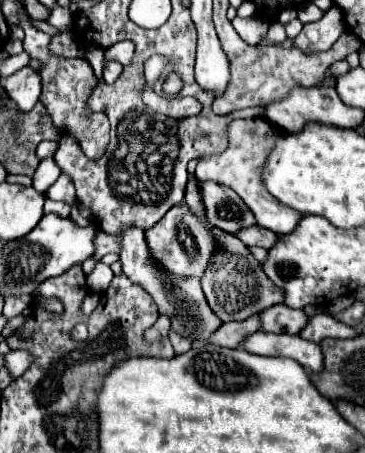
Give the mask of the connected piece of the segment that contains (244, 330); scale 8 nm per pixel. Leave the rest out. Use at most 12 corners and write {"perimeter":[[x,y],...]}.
{"perimeter":[[258,314],[242,322],[226,322],[210,342],[238,348],[262,328]]}

